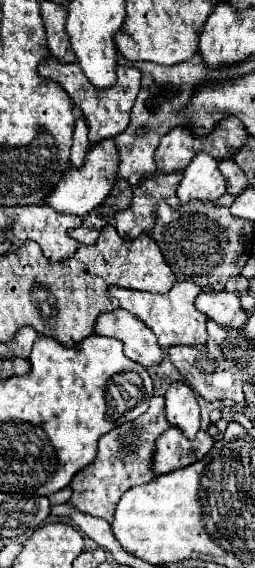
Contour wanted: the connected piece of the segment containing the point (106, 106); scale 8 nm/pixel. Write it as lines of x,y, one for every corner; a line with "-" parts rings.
49,56
45,62
39,64
39,74
43,78
51,78
63,86
63,90
69,94
69,98
83,110
83,116
89,126
89,142
97,144
105,138
111,138
115,134
121,134
129,124
129,112
133,108
133,102
137,98
139,86
141,86
141,72
117,66
117,82
111,88
97,88
93,86
81,72
81,66
77,62
59,62
55,56

